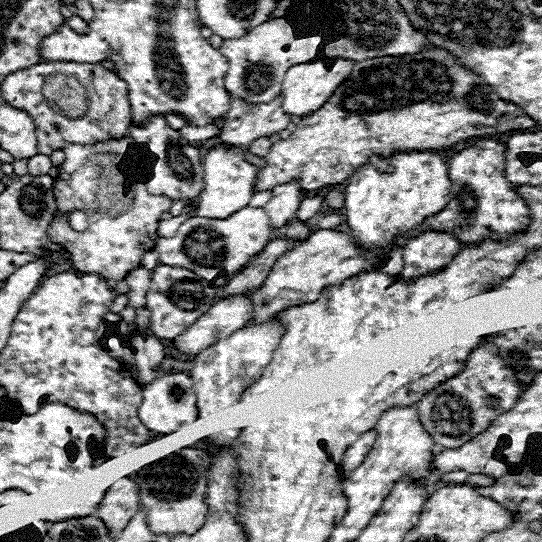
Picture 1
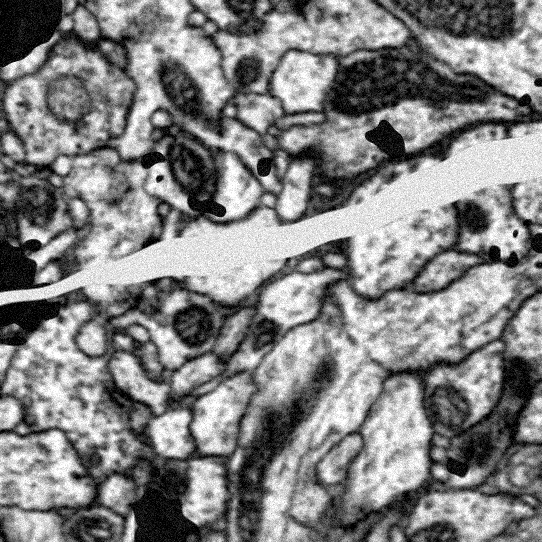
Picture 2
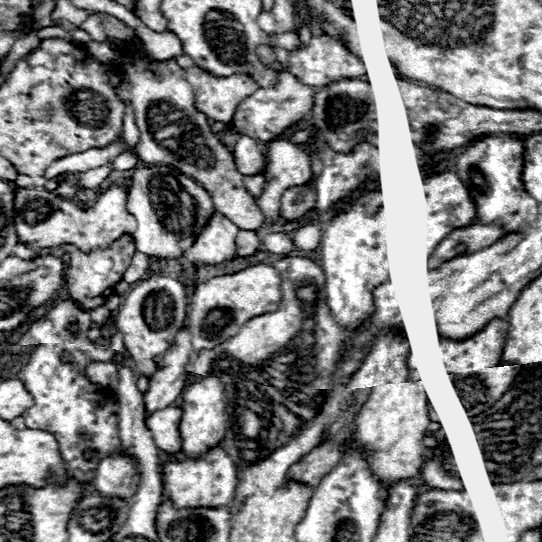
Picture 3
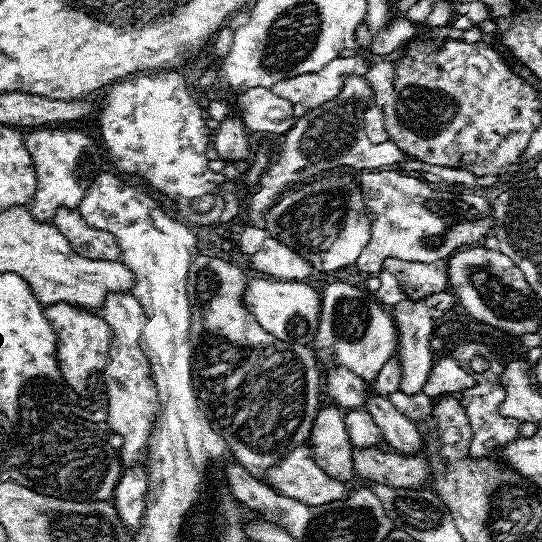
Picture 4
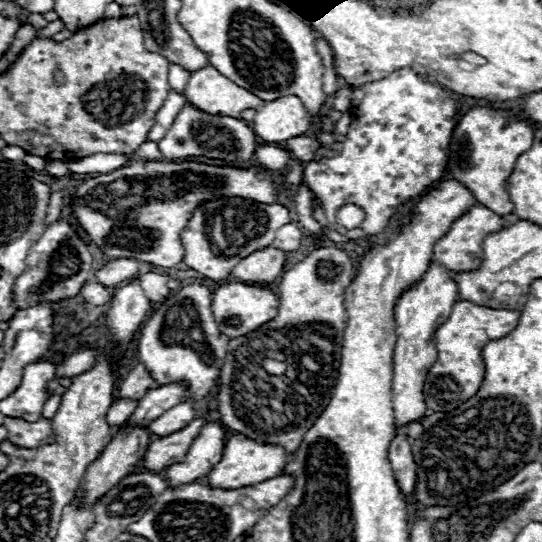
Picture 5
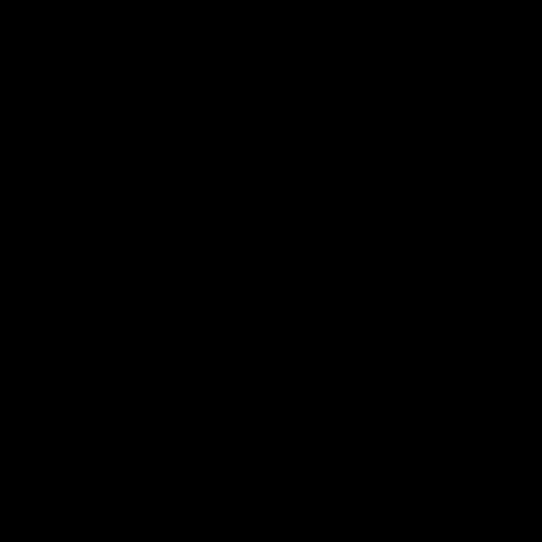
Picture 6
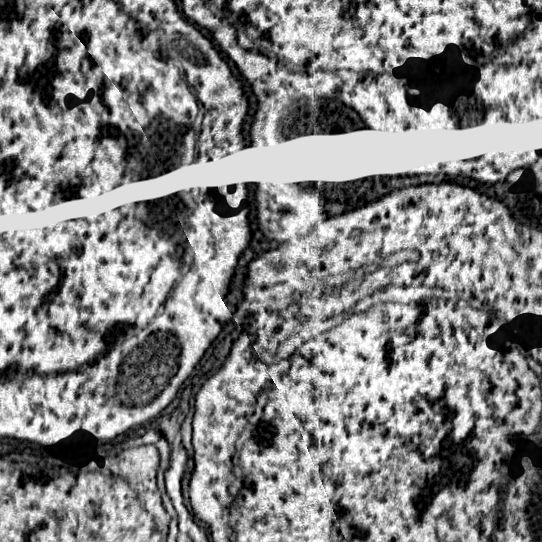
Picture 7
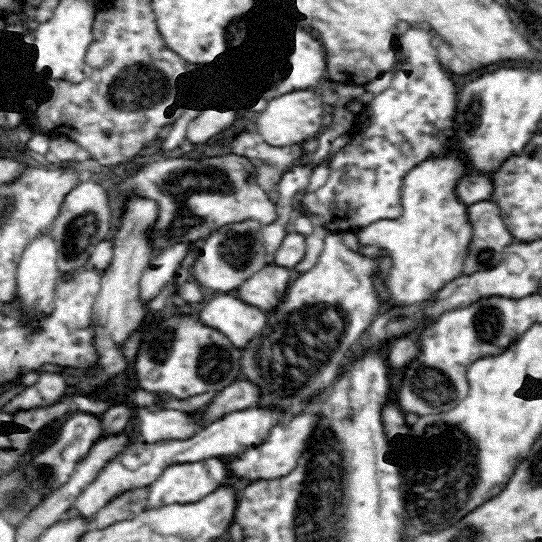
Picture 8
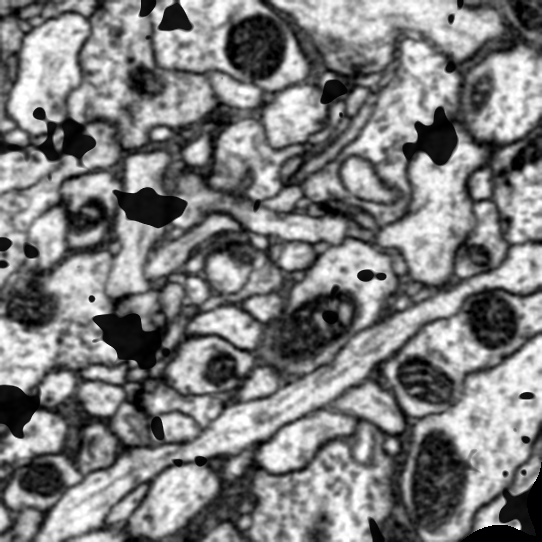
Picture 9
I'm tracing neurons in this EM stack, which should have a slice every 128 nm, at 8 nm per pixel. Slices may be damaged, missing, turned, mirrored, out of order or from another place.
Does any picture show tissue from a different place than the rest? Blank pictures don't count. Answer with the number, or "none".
7

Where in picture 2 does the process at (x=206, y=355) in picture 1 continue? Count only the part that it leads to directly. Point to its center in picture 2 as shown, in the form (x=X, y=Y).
(x=217, y=414)

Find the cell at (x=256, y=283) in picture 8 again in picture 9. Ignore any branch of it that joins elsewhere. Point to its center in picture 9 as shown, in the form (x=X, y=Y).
(x=265, y=308)

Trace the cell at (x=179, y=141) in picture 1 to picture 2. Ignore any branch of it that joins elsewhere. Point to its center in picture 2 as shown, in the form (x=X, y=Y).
(x=182, y=173)

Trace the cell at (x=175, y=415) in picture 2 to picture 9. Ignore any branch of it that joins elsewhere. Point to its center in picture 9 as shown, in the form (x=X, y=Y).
(x=176, y=428)

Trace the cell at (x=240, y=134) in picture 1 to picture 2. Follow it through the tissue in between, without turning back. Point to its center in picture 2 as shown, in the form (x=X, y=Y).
(x=257, y=112)

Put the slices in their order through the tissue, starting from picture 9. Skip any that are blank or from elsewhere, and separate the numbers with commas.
9, 8, 5, 4, 3, 2, 1

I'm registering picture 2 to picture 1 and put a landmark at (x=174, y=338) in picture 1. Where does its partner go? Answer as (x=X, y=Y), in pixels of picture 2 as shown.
(x=182, y=367)

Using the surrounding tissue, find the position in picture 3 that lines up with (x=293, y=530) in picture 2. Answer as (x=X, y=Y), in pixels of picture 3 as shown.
(x=286, y=518)

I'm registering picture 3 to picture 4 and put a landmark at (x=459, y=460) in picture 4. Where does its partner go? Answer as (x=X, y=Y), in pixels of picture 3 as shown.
(x=72, y=457)

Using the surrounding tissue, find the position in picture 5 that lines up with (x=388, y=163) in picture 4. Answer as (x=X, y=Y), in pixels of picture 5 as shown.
(x=147, y=156)

